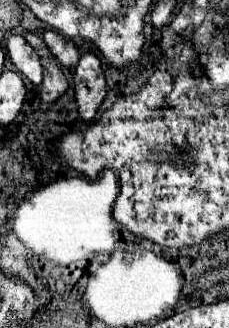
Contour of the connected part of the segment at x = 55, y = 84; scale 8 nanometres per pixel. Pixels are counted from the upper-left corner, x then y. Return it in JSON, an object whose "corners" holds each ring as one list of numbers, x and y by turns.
{"corners":[[25,32,25,40,35,48,35,52,41,58,43,64,43,84,41,84,41,100,43,102,55,102,65,90,67,90,67,78,61,72,61,66,57,58,47,50,47,44,41,36,33,32]]}

